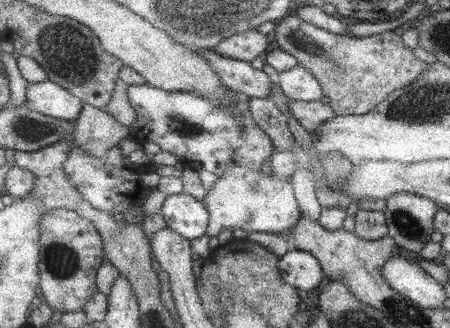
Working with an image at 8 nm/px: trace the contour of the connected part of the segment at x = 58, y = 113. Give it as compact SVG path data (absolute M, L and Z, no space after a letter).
M46 81L28 84L25 107L44 116L75 122L83 111L84 103L65 87Z

